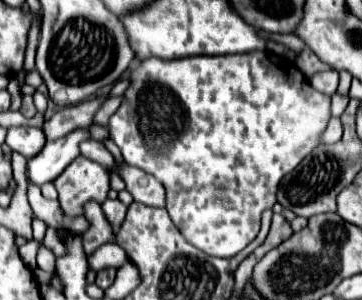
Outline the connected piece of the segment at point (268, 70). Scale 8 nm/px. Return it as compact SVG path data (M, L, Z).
M271 50L233 54L233 56L187 56L187 58L177 58L177 60L147 58L147 60L137 62L137 66L129 70L129 86L123 92L123 102L121 102L119 110L109 120L109 134L111 134L113 142L119 146L123 160L127 164L153 174L165 186L167 212L169 212L173 224L185 236L185 240L189 244L193 244L195 248L203 250L205 254L211 254L217 258L231 258L237 252L241 252L257 236L263 210L271 208L277 202L275 192L277 192L279 180L287 172L291 172L319 144L319 136L325 130L329 116L331 116L329 104L331 104L331 96L317 92L291 60L277 56Z

